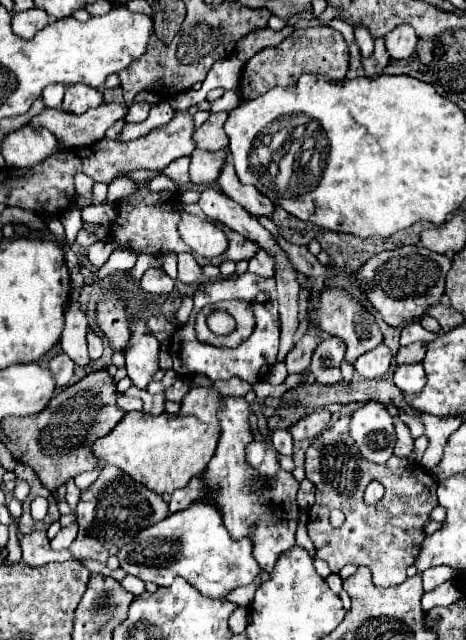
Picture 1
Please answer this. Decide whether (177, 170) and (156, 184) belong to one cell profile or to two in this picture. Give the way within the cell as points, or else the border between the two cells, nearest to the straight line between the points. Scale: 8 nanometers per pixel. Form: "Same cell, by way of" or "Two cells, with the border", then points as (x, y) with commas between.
Two cells, with the border (162, 172), (179, 186)

